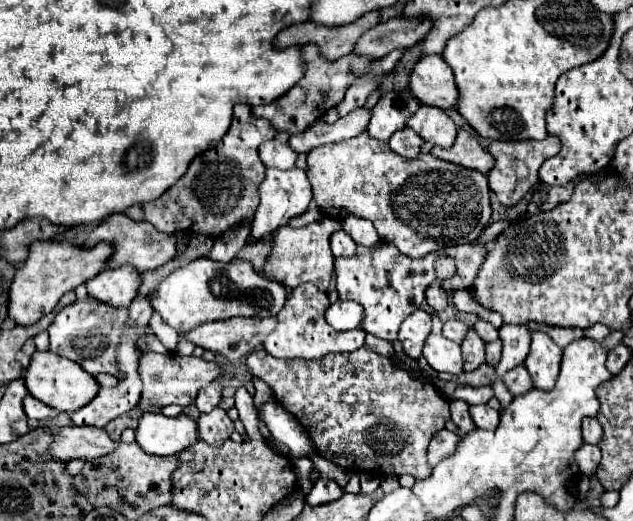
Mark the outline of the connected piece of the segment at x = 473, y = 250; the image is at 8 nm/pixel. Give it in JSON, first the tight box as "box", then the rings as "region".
{"box":[442,242,488,294],"region":[[[474,242],[448,248],[448,256],[456,258],[458,262],[458,272],[452,280],[444,282],[442,288],[448,294],[454,294],[456,290],[470,290],[482,262],[486,260],[486,254],[488,254],[488,248],[482,244],[474,244]]]}

